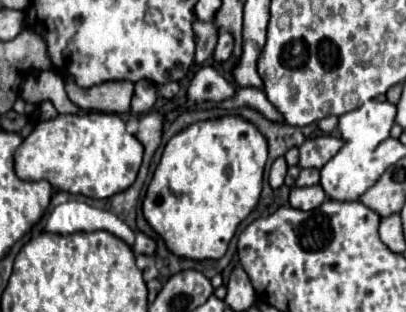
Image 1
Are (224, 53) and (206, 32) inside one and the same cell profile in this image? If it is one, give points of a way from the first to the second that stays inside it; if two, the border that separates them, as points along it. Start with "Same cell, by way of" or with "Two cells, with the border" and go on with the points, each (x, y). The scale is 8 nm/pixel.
Two cells, with the border (213, 56), (218, 42), (218, 33), (220, 32), (220, 29)

